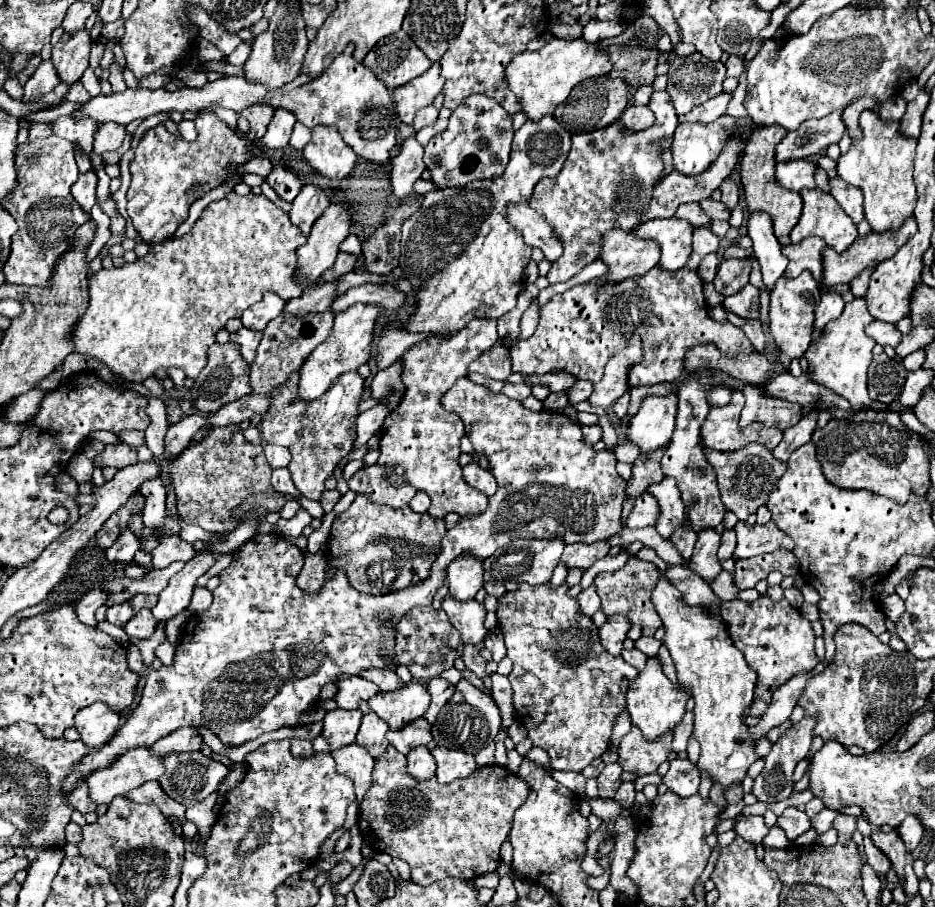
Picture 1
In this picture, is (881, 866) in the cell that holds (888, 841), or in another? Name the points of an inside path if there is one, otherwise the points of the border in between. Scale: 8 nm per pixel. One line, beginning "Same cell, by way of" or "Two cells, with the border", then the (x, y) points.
Two cells, with the border (871, 837), (871, 839), (874, 841), (874, 844), (880, 850), (882, 850), (882, 852), (886, 854), (886, 856), (890, 859), (891, 866)

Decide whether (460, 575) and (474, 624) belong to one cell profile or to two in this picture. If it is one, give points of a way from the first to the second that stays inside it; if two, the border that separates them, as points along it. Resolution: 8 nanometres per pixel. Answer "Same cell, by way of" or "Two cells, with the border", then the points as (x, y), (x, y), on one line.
Two cells, with the border (448, 595), (454, 597), (454, 600), (457, 600), (458, 602), (475, 599)

